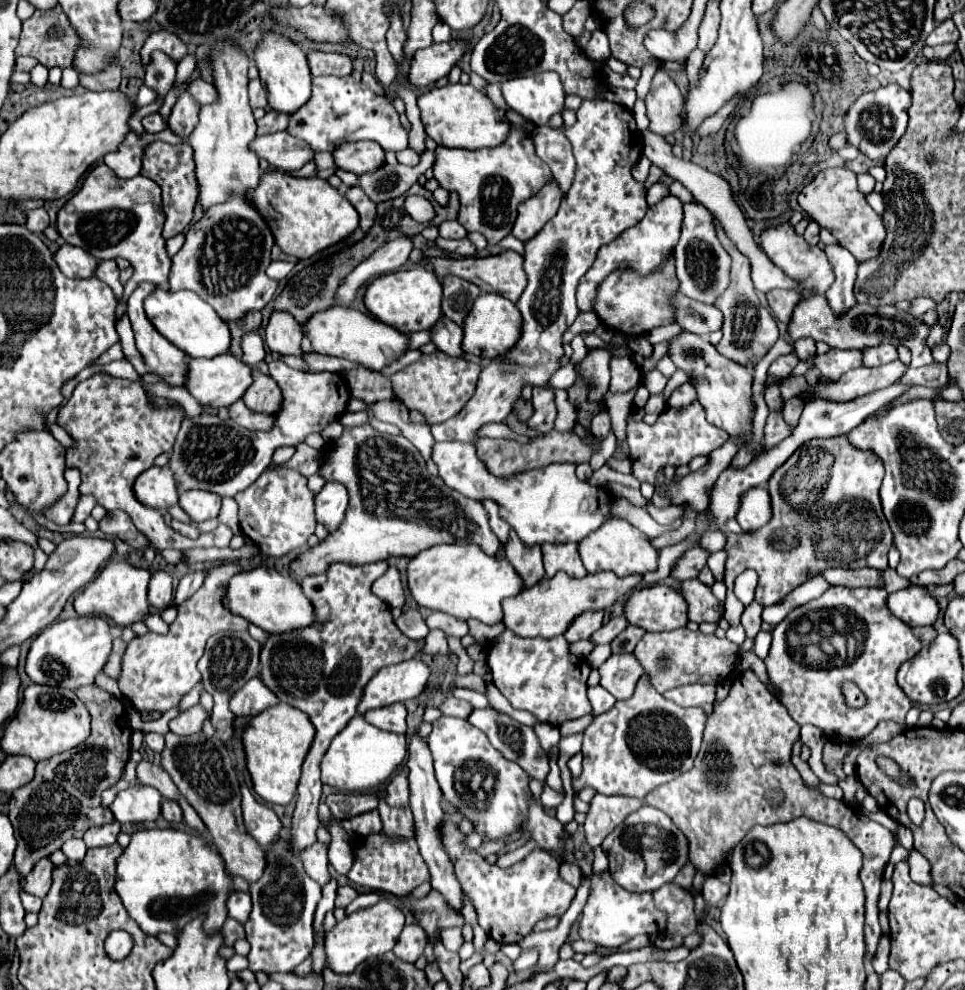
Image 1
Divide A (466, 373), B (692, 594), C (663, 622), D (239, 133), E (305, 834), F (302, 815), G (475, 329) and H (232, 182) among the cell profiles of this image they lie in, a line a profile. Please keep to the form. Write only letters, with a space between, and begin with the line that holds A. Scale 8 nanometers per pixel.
A
B
C
D H
E F
G

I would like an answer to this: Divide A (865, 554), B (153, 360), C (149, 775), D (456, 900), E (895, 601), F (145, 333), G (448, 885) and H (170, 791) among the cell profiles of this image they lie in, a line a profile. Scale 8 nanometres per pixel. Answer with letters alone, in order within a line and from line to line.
A
B F
C H
D G
E

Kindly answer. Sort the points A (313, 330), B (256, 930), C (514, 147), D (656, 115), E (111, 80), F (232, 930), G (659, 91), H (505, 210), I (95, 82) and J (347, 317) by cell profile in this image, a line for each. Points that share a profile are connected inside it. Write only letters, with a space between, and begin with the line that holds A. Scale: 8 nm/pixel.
A J
B
C H
D G
E I
F

